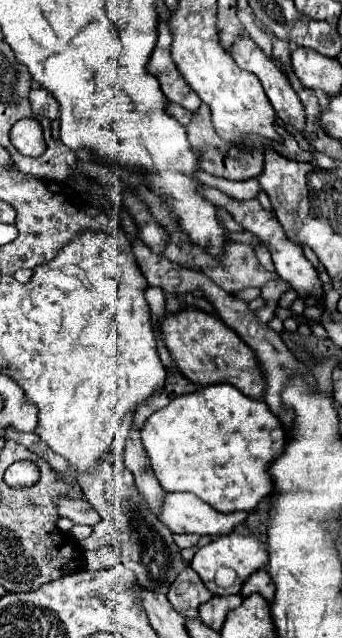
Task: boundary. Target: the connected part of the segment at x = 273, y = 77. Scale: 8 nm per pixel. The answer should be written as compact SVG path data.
M242 34L242 38L238 38L238 40L230 46L228 54L234 58L234 62L236 62L242 70L248 70L248 72L252 72L252 74L258 76L258 80L262 82L262 88L264 88L264 92L266 92L270 104L272 104L274 110L276 110L276 116L278 116L282 122L294 126L298 132L302 132L302 130L304 130L304 108L302 108L302 104L300 104L298 94L296 94L294 88L290 86L288 78L282 74L282 70L274 64L274 60L272 60L270 56L266 56L266 54L254 44L254 40L252 40L250 36L246 36L246 34Z

